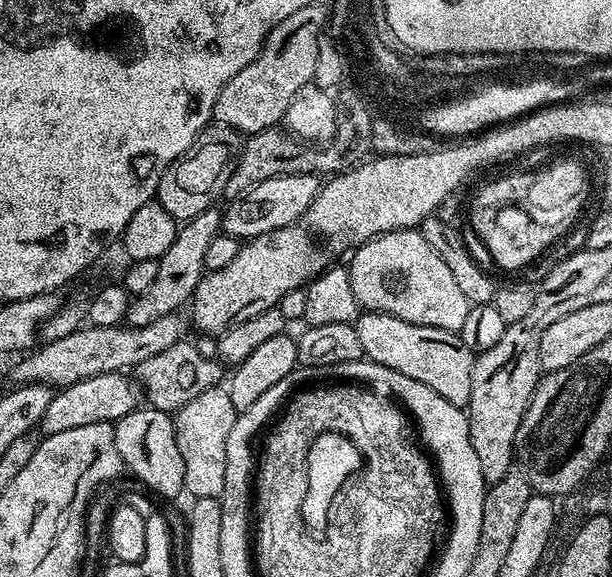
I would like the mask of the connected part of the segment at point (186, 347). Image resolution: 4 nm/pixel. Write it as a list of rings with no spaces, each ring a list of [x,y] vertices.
[[[192,342],[175,344],[160,354],[154,354],[152,358],[146,358],[135,366],[134,373],[143,395],[144,392],[148,395],[147,403],[169,414],[179,412],[182,406],[186,406],[186,402],[190,402],[190,398],[202,394],[202,390],[217,387],[226,376],[220,361],[201,355]]]

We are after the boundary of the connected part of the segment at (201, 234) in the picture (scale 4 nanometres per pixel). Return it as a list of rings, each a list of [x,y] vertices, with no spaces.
[[[216,206],[198,214],[193,220],[183,221],[177,227],[174,242],[170,242],[170,248],[158,260],[158,275],[155,276],[154,282],[147,290],[142,290],[142,294],[129,299],[127,327],[137,328],[138,326],[148,326],[150,322],[158,322],[158,318],[166,318],[179,313],[181,311],[179,308],[183,304],[185,307],[191,301],[198,282],[206,275],[204,266],[206,246],[218,235],[221,228],[222,212]]]

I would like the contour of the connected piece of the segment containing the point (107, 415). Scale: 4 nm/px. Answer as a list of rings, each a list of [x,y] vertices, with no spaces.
[[[108,372],[105,376],[91,376],[59,389],[53,395],[50,406],[46,406],[46,412],[38,423],[39,430],[42,430],[44,436],[53,436],[62,430],[74,430],[78,426],[115,422],[130,414],[137,407],[138,390],[131,379],[128,381],[124,377],[119,372]]]

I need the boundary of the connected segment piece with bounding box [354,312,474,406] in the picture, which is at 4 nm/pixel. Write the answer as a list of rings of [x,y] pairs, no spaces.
[[[364,312],[356,317],[354,323],[358,330],[358,342],[362,342],[362,350],[367,359],[390,370],[398,370],[398,374],[406,374],[406,378],[422,382],[422,386],[430,386],[430,390],[442,394],[446,402],[467,405],[472,385],[474,354],[463,344],[457,333],[402,322],[402,318],[381,312]]]

